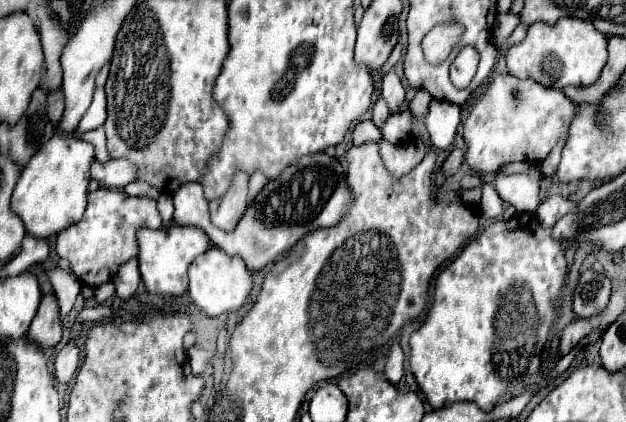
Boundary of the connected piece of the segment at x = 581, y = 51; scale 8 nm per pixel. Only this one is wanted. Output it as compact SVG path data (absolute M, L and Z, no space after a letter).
M561 18L549 26L543 22L533 24L521 44L509 48L507 68L515 78L531 78L547 88L589 86L597 82L607 60L607 38L593 28L591 22L579 18Z

